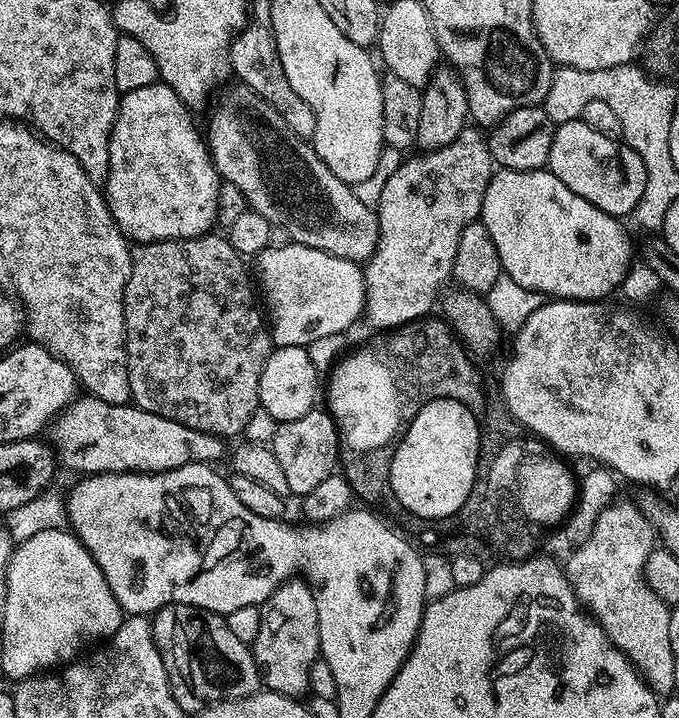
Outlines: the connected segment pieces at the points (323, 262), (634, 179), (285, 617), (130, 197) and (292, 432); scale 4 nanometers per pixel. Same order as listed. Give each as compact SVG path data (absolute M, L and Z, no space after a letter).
M287 242L282 246L269 245L256 258L258 274L256 278L260 287L262 300L266 309L269 331L275 347L298 345L308 347L318 338L328 337L334 333L345 333L349 327L360 320L364 311L364 273L353 260L330 255L305 244Z
M579 118L556 125L546 168L570 186L578 198L586 198L586 202L598 206L598 210L617 218L624 218L627 212L628 215L635 213L642 190L646 190L648 171L639 154L620 140L598 134L594 126L586 126Z
M300 578L285 580L265 598L260 613L262 626L258 626L258 638L251 649L262 669L263 687L283 696L303 697L303 692L310 686L309 672L320 650L318 606L311 588Z
M163 82L121 95L110 134L108 176L102 185L102 192L114 222L129 241L149 244L155 240L181 240L213 231L212 224L217 223L216 199L222 177L192 116L193 113L181 102L178 94L174 94L172 87Z
M313 410L302 414L302 418L277 423L270 447L286 473L289 493L293 497L296 495L297 498L303 498L337 471L338 461L342 455L342 437L331 412Z

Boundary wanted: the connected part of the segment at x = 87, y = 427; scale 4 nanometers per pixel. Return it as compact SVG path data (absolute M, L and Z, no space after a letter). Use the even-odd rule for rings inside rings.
M91 394L81 395L67 404L57 414L50 425L52 432L51 447L61 465L64 464L76 474L99 474L102 472L165 472L181 468L187 464L211 465L224 452L225 441L208 432L199 432L190 426L182 426L182 422L174 422L170 418L162 418L158 414L150 414L146 410L127 404L111 404L99 400Z

